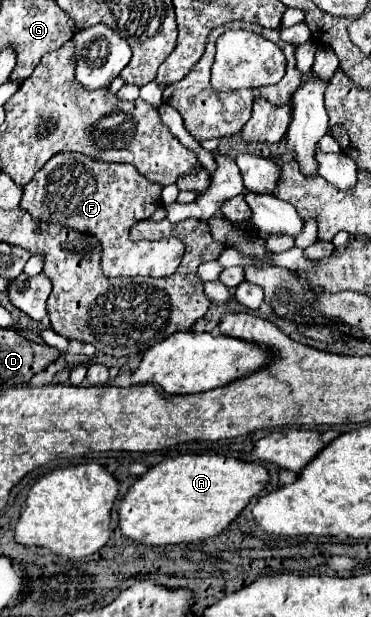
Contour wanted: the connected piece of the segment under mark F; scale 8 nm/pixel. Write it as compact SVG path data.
M63 152L55 154L35 176L33 180L23 188L23 198L21 198L21 208L33 216L33 220L53 220L61 226L69 226L87 234L97 236L101 242L101 268L105 276L117 278L117 276L171 276L177 266L181 264L185 246L177 237L168 237L157 241L129 240L129 226L137 220L151 218L151 214L161 206L161 186L149 182L143 178L135 166L131 164L109 164L109 162L99 162L91 160L89 156L77 154L77 152Z

